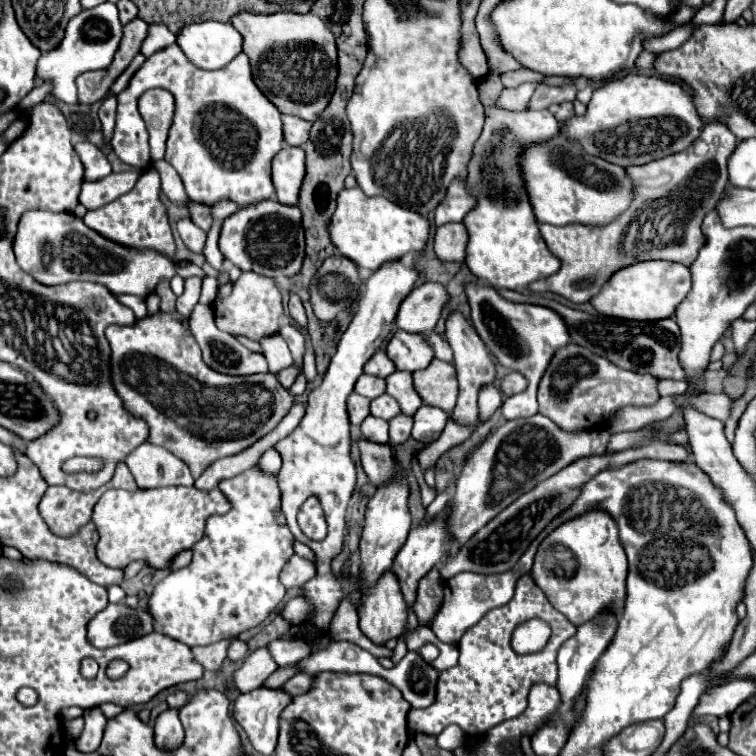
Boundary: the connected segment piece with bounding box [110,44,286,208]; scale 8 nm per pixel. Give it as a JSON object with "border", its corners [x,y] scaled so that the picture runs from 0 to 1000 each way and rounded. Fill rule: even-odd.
{"border":[[[228,58],[206,69],[201,77],[190,82],[190,87],[172,106],[172,114],[161,124],[156,124],[156,148],[153,148],[153,164],[148,188],[146,188],[148,197],[161,214],[185,225],[196,222],[198,201],[196,201],[193,167],[183,148],[183,130],[198,116],[217,116],[228,122],[230,127],[233,146],[230,146],[230,159],[225,167],[225,180],[220,187],[217,210],[230,220],[230,225],[243,241],[249,259],[257,267],[286,270],[288,265],[302,262],[317,270],[317,275],[323,275],[323,272],[331,272],[331,270],[339,270],[362,259],[360,212],[378,190],[376,177],[373,177],[373,159],[365,140],[336,111],[325,71],[312,74],[312,79],[307,79],[294,93],[265,93],[257,85],[251,85],[251,79],[243,74],[235,58]]]}

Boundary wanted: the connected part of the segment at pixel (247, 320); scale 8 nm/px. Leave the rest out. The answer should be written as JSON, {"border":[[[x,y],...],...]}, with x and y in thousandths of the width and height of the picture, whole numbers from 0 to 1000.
{"border":[[[320,362],[320,368],[310,376],[310,384],[304,392],[294,394],[286,392],[283,402],[283,426],[294,439],[302,439],[307,444],[325,444],[336,452],[344,452],[352,444],[362,444],[370,434],[370,418],[376,413],[373,407],[373,389],[360,368],[344,365],[344,362]]]}

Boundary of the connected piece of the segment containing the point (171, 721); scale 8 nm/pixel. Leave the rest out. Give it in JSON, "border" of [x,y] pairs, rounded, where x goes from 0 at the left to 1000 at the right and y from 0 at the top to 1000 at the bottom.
{"border":[[[225,937],[220,942],[214,942],[206,952],[206,987],[217,995],[228,995],[233,989],[238,989],[238,984],[243,981],[243,963],[241,955],[235,950],[235,939]]]}

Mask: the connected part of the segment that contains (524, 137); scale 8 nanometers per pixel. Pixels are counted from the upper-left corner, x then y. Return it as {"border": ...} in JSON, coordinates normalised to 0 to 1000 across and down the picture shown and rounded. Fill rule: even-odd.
{"border":[[[646,98],[632,108],[638,138],[643,143],[643,164],[638,180],[627,193],[624,212],[619,217],[619,249],[630,259],[632,270],[614,288],[619,302],[619,333],[616,349],[624,362],[653,381],[696,384],[701,373],[722,368],[741,357],[741,344],[725,331],[722,320],[712,307],[704,272],[698,267],[693,241],[685,222],[688,196],[725,185],[735,180],[738,159],[725,146],[704,148],[667,148],[653,140],[653,130],[664,119],[659,98]]]}

